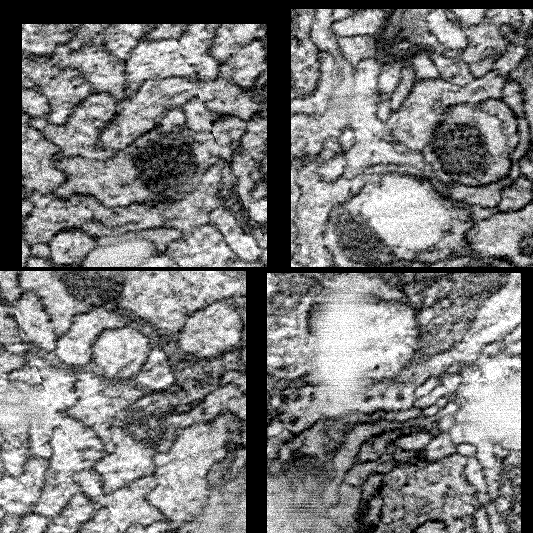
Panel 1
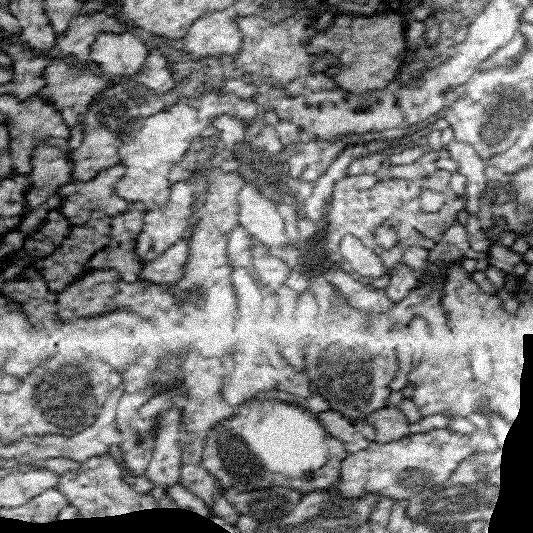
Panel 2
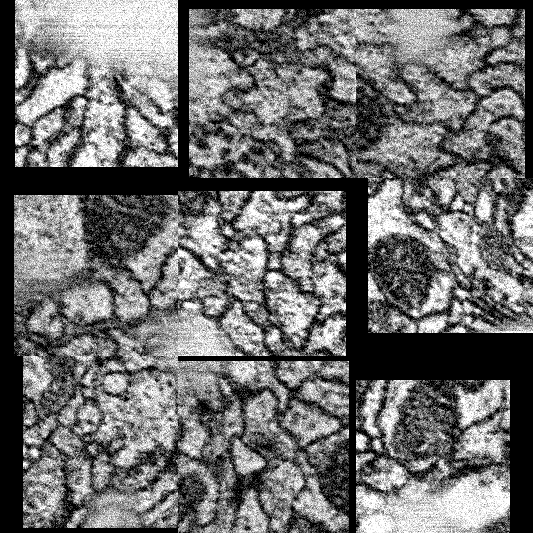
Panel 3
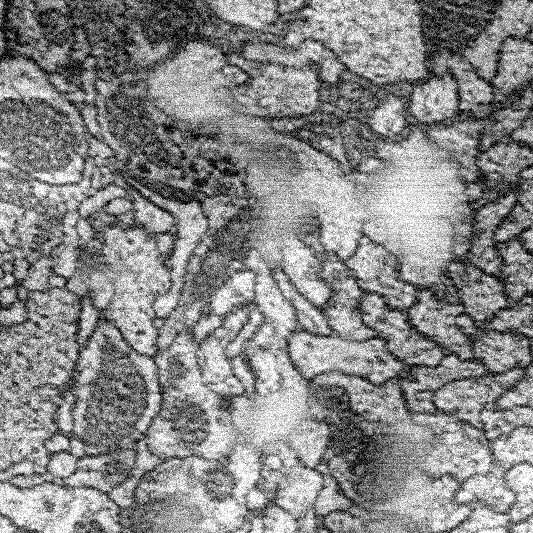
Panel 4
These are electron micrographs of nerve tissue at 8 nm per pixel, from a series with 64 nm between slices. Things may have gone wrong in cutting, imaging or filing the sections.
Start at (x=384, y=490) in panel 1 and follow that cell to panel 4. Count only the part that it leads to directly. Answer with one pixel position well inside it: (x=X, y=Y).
(x=137, y=267)

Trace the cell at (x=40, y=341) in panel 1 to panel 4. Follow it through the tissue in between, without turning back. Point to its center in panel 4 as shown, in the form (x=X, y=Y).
(x=522, y=61)

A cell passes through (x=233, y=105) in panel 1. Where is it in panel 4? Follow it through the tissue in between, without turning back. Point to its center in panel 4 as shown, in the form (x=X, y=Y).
(x=313, y=354)

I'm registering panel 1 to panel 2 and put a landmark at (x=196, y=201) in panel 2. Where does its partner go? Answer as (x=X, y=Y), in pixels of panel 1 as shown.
(x=234, y=508)

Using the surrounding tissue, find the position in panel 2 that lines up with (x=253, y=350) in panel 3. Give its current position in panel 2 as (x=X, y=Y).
(x=35, y=256)

